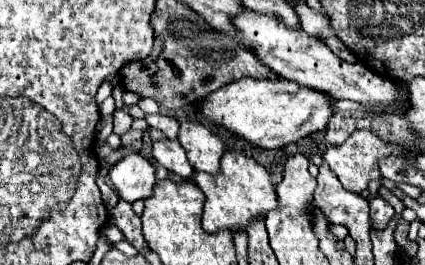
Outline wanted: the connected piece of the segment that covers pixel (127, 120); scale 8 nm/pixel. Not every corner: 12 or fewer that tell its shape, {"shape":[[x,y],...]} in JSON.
{"shape":[[123,108],[115,110],[115,134],[129,132],[133,116]]}

